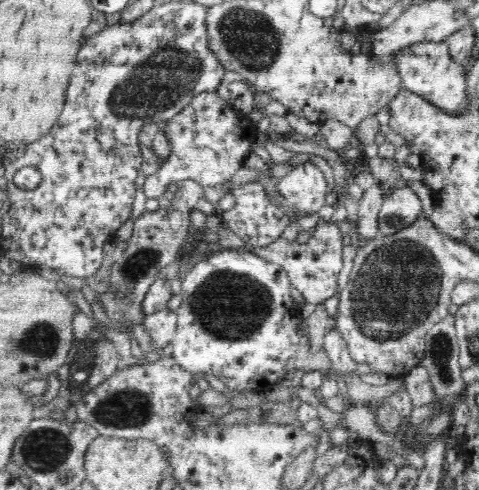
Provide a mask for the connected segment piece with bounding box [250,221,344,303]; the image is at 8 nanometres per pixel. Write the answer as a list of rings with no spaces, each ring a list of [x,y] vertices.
[[[321,221],[311,230],[312,236],[306,243],[289,242],[283,237],[277,238],[261,247],[251,247],[250,251],[264,260],[280,265],[288,275],[290,284],[302,293],[303,302],[323,303],[328,298],[340,294],[337,278],[342,268],[342,237],[339,225],[333,221]]]

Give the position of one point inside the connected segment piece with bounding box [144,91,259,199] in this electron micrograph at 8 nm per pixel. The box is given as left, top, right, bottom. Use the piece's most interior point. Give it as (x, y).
(209, 140)

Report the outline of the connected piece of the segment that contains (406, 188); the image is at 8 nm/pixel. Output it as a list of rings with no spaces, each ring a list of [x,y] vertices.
[[[409,183],[385,194],[383,203],[377,219],[380,237],[395,234],[410,226],[423,212],[422,202]]]

